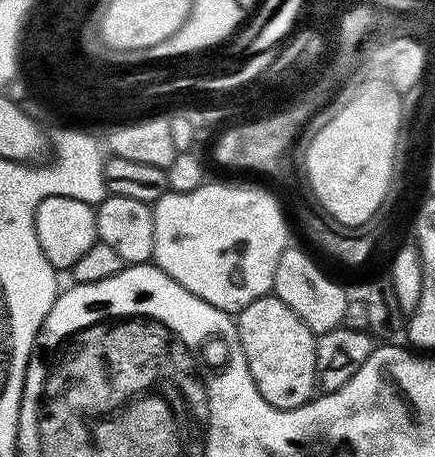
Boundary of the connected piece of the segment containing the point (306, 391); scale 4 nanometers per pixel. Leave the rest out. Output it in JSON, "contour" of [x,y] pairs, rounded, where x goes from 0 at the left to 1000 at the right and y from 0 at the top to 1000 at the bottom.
{"contour":[[[632,648],[584,656],[538,696],[543,733],[566,779],[566,796],[593,858],[641,897],[685,893],[729,860],[729,733],[662,667]]]}

